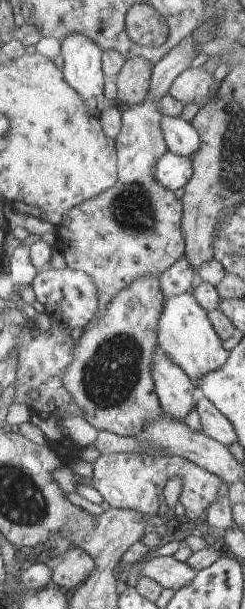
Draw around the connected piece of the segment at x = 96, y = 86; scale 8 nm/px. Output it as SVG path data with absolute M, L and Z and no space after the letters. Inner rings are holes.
M72 32L60 39L62 74L87 102L92 114L100 115L109 104L104 98L103 53L88 35Z

